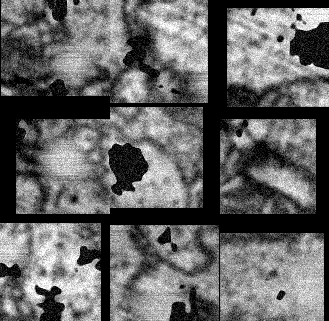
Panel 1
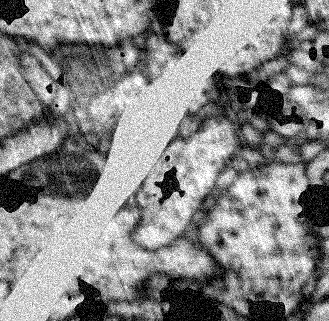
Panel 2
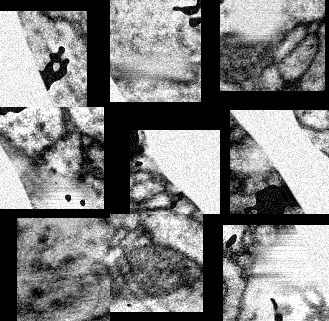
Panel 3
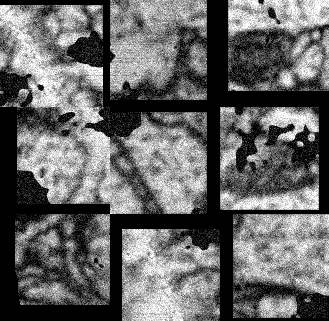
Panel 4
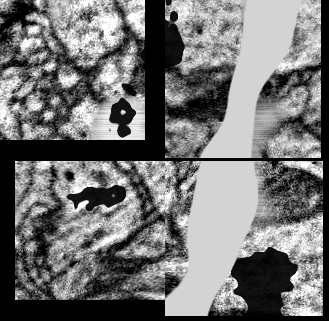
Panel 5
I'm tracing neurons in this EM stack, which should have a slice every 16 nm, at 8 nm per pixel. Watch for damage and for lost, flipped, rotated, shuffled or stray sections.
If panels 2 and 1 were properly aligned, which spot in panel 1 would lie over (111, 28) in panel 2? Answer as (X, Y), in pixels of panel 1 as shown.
(180, 58)

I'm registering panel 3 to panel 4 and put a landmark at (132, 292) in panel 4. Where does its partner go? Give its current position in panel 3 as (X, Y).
(55, 291)

